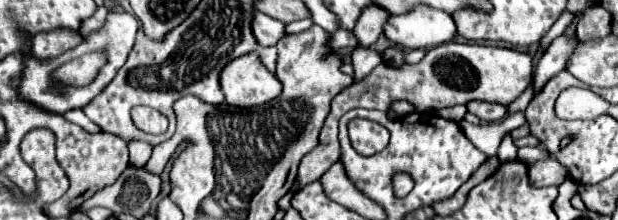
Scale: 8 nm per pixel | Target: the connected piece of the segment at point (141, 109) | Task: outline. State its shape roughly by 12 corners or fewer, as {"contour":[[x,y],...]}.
{"contour":[[145,106],[132,109],[139,130],[163,134],[167,118]]}

